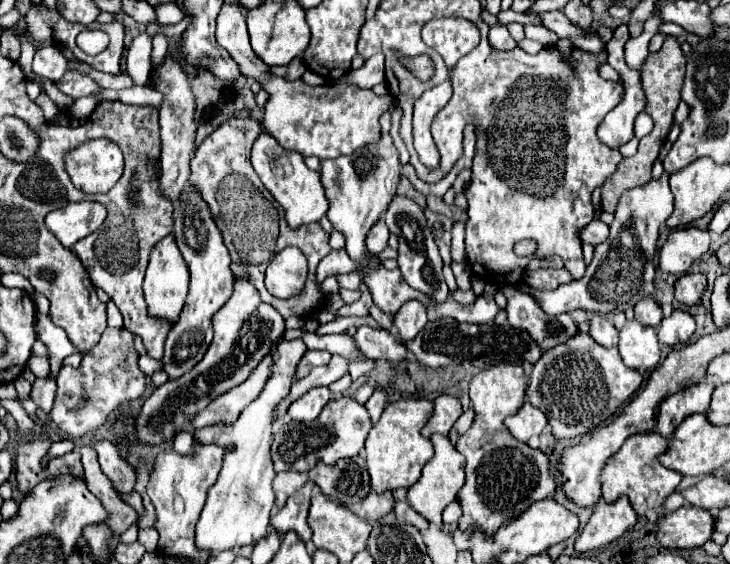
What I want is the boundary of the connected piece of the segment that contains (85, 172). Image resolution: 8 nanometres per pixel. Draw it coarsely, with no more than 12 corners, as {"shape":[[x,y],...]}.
{"shape":[[90,140],[66,156],[78,190],[104,194],[122,176],[122,152]]}

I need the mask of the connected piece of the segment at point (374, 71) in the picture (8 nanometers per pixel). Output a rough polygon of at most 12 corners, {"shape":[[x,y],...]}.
{"shape":[[384,54],[350,70],[342,82],[372,88],[384,80]]}

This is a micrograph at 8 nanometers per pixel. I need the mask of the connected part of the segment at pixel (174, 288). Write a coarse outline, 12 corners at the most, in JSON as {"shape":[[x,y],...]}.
{"shape":[[174,236],[150,254],[144,296],[152,318],[176,324],[190,274]]}

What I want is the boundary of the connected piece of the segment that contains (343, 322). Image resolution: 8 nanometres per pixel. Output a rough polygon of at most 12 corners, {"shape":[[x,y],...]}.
{"shape":[[370,315],[338,316],[332,326],[320,326],[318,334],[338,334],[348,326],[381,328]]}

